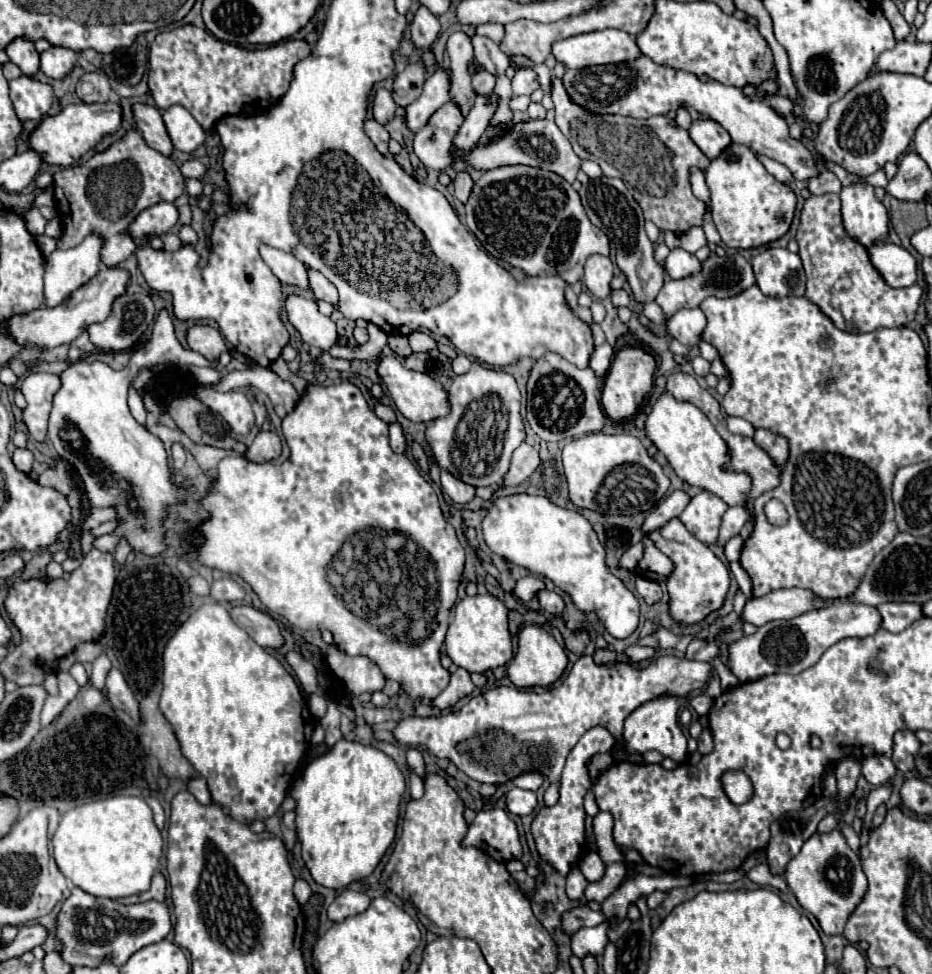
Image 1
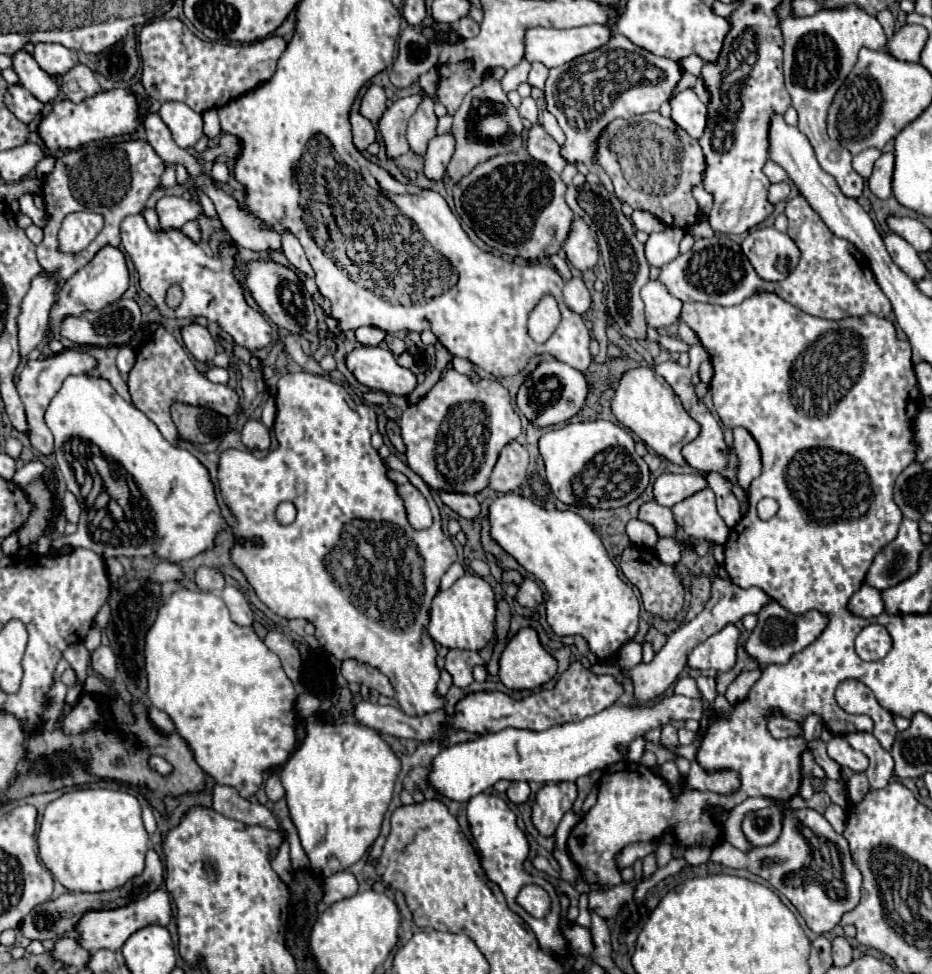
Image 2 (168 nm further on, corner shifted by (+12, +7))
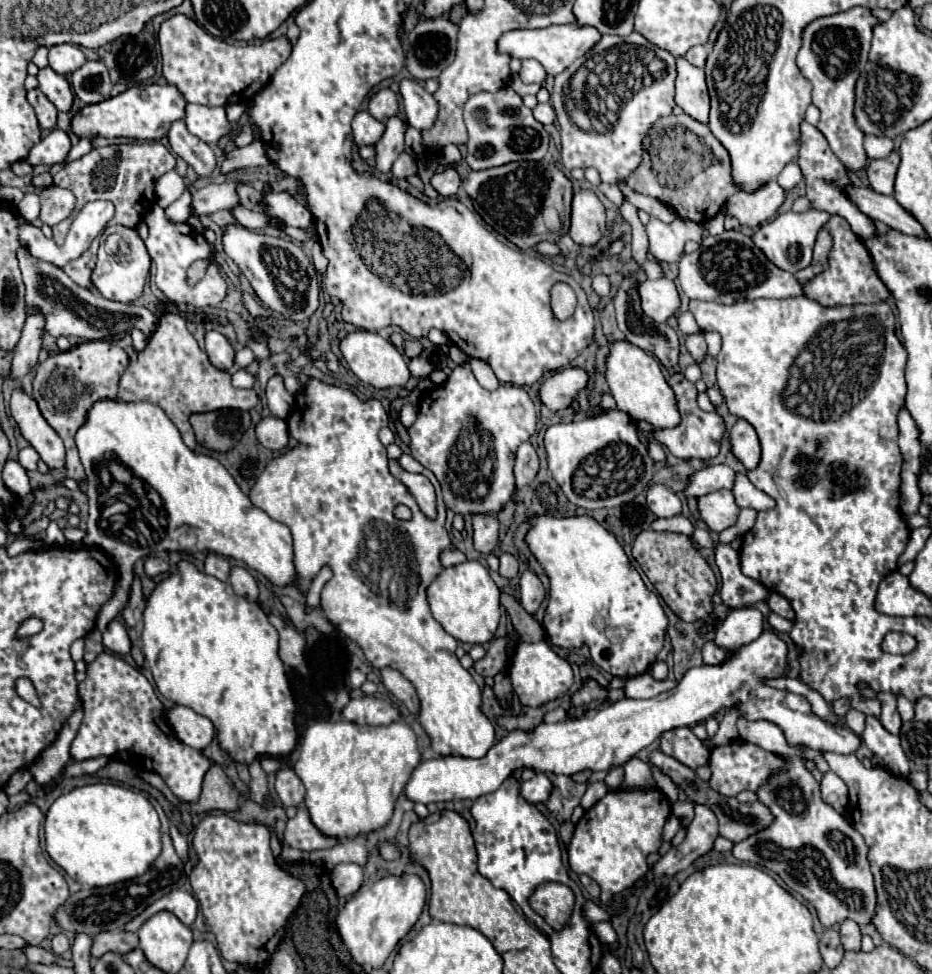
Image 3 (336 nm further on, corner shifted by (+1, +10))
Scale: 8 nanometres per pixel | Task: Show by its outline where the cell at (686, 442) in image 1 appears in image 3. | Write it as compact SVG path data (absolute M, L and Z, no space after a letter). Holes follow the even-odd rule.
M613 341L605 359L605 381L611 389L617 409L629 413L629 417L649 421L655 427L679 425L681 415L677 411L673 389L665 381L659 361L641 347L635 347L629 341Z

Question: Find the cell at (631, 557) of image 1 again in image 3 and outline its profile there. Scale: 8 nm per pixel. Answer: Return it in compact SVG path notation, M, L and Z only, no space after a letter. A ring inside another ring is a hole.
M677 515L677 517L669 517L669 519L655 519L655 521L651 523L651 529L691 535L691 533L693 533L693 523L691 523L685 515Z

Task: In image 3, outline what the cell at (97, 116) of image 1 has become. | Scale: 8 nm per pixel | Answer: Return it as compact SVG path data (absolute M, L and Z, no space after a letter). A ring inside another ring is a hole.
M139 85L97 105L83 107L75 113L71 129L79 137L131 137L159 141L169 133L173 121L185 117L185 105L185 97L173 85Z

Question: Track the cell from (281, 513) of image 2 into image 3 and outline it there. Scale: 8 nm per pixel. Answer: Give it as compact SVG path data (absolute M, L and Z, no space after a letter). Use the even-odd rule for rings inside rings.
M101 399L91 407L89 419L77 431L75 439L87 473L89 497L87 537L83 543L105 551L119 569L117 589L97 617L99 631L123 613L129 603L135 561L159 555L161 551L179 551L181 537L185 535L195 537L195 543L189 543L189 547L183 545L183 551L187 553L213 551L243 561L249 569L265 575L273 585L287 587L297 583L289 527L273 521L259 507L253 507L249 497L217 459L191 451L161 407L153 403ZM101 457L117 457L117 461L101 461ZM119 461L125 461L125 465ZM129 469L133 469L137 477L145 477L149 485L133 477ZM125 493L129 495L129 501L117 497Z

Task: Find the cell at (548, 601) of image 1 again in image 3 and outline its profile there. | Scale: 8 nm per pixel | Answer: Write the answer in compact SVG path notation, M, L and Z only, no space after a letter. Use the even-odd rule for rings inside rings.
M525 571L521 575L521 581L519 581L519 599L521 599L521 605L525 607L527 613L535 615L539 605L543 603L545 599L545 589L543 589L543 583L539 581L539 577L531 571Z

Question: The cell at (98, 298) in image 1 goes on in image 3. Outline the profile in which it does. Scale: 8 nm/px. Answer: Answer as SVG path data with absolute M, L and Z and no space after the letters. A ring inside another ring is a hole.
M109 225L103 229L101 245L97 251L97 267L93 271L93 285L105 299L121 303L135 301L143 293L149 269L151 269L151 257L137 229L125 229L123 225Z

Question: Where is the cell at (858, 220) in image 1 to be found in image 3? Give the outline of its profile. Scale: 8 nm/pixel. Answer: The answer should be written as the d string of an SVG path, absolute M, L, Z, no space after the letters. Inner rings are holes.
M853 7L837 15L819 17L805 27L803 47L797 55L797 65L801 73L813 85L813 105L821 111L817 127L827 137L833 153L851 171L857 171L867 163L867 153L863 149L865 133L857 129L853 117L853 101L855 101L855 83L861 73L861 67L865 67L867 63L871 33L877 23L879 19L875 19L867 7Z

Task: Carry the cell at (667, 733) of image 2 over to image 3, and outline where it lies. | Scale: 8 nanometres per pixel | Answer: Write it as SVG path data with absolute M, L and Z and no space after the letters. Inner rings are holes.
M671 729L661 735L661 751L669 757L675 757L689 769L697 769L709 763L709 749L699 741L691 729Z

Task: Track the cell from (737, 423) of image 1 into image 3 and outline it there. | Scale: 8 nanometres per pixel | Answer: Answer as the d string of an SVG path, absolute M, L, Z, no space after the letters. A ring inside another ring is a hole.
M737 473L733 495L735 495L739 507L751 507L755 511L767 511L767 509L775 507L775 501L767 493L763 493L761 489L757 489L747 479L747 475L741 475L741 473Z

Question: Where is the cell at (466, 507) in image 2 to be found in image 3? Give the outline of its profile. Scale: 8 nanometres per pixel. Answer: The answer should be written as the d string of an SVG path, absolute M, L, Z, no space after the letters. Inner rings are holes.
M473 515L473 547L475 551L489 555L497 547L499 523L493 515Z

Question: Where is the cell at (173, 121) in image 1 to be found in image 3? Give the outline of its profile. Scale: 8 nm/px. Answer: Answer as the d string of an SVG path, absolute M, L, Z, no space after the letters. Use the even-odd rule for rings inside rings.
M189 103L185 123L193 135L197 135L209 145L217 143L223 135L231 131L231 123L225 115L225 107L203 107Z

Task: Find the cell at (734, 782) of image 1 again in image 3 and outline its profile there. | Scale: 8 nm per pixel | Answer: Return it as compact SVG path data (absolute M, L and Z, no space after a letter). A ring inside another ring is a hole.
M695 805L695 819L691 821L683 843L671 847L659 859L659 863L655 863L655 867L649 873L649 879L659 875L675 875L677 871L687 869L695 859L699 859L701 855L713 849L717 835L719 831L717 831L717 819L713 811L705 805Z

